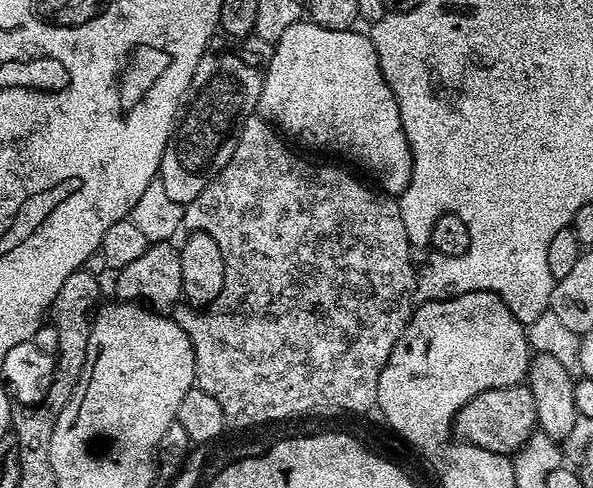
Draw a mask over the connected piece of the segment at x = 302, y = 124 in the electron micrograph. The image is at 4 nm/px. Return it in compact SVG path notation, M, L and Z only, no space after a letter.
M302 21L291 25L291 29L272 44L268 59L263 67L256 114L272 123L294 144L302 143L317 151L349 151L350 161L370 171L377 178L376 186L384 194L399 197L407 190L413 168L407 123L401 118L397 99L383 77L377 50L368 34L360 35L357 29L332 31L315 22Z

